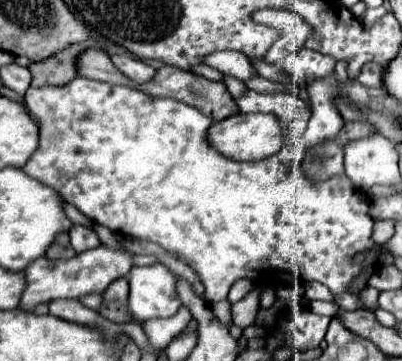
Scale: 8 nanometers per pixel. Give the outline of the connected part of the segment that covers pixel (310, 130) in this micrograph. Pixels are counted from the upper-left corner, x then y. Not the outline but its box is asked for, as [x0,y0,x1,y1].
[23,60,375,310]

